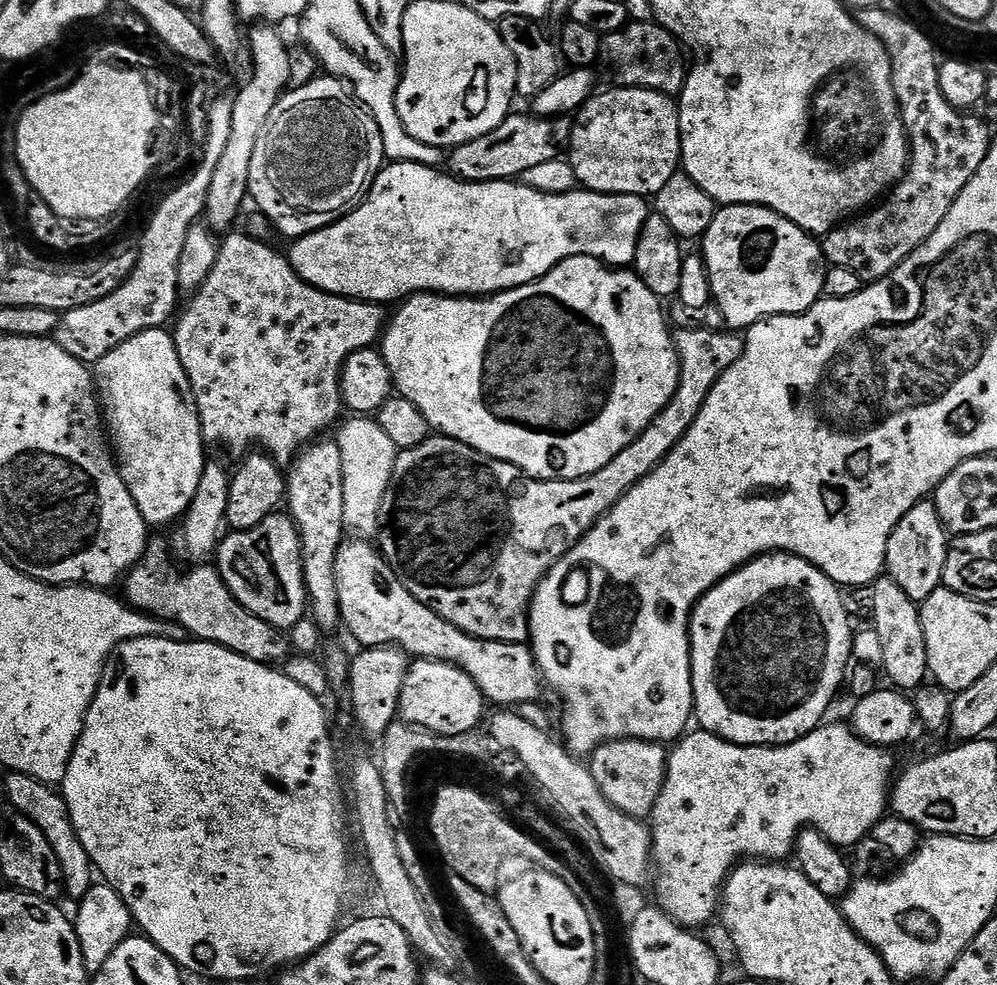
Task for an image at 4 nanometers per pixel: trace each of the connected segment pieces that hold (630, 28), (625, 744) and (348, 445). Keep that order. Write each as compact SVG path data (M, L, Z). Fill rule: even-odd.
M630 22L622 30L607 33L602 40L602 52L606 58L608 55L609 62L620 71L621 85L630 88L649 88L676 98L684 89L684 83L688 81L690 64L686 59L685 49L680 41L658 22Z
M611 740L602 744L590 756L590 767L602 798L610 802L622 814L635 820L647 821L662 794L664 779L668 773L669 749L654 740Z
M348 418L339 425L340 436L335 437L336 445L342 450L342 478L344 479L344 497L346 506L344 507L344 522L353 533L361 537L368 538L380 527L380 511L384 505L384 495L388 493L392 471L396 467L396 457L398 450L394 442L382 431L382 426L377 424L372 418Z

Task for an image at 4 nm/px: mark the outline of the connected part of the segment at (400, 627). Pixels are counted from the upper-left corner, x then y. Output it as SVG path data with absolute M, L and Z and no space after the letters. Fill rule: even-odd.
M348 538L340 545L338 562L336 563L336 577L338 578L338 602L340 603L340 618L343 627L364 648L387 648L395 646L403 648L409 657L421 660L441 660L462 669L478 686L489 705L520 706L528 704L540 696L542 677L540 667L536 664L536 655L527 643L494 642L493 640L479 640L462 630L458 630L450 622L446 622L434 610L430 610L422 602L418 602L402 586L402 582L394 574L391 563L384 557L383 551L375 543L364 538Z

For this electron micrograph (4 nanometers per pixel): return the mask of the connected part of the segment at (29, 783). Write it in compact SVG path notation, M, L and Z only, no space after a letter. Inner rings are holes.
M8 772L5 777L4 792L8 795L9 802L16 807L15 811L19 815L32 820L34 826L46 834L46 842L50 842L54 858L58 858L58 866L62 866L65 893L69 897L72 895L73 901L78 902L92 889L94 869L90 854L86 854L86 846L82 846L82 838L78 838L78 830L74 830L68 803L53 785L44 784L38 778L30 778L21 772Z

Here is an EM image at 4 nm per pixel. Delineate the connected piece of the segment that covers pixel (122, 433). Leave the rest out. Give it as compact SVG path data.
M155 328L122 342L122 346L110 350L106 358L94 365L94 383L102 419L109 437L114 441L114 452L126 482L126 490L130 490L130 498L134 498L144 523L155 526L168 524L171 520L179 521L188 511L194 490L198 490L198 478L202 478L206 463L206 441L200 429L196 400L188 387L188 375L178 358L173 333L164 328Z

